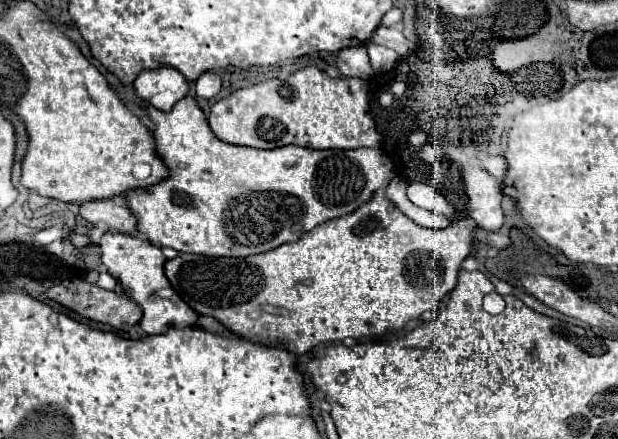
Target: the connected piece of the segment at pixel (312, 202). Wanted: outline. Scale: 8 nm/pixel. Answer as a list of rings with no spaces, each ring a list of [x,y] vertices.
[[[190,95],[180,99],[168,113],[160,111],[160,109],[148,105],[148,103],[144,103],[144,107],[146,107],[146,113],[148,113],[150,121],[156,125],[152,135],[154,135],[158,153],[160,153],[166,169],[168,169],[168,177],[162,179],[160,183],[150,185],[148,189],[130,189],[124,195],[124,199],[126,199],[128,209],[132,211],[132,215],[138,219],[136,229],[140,233],[144,233],[150,239],[150,243],[154,243],[158,247],[172,247],[172,249],[182,251],[182,253],[200,253],[200,255],[206,255],[206,257],[246,257],[246,255],[270,251],[270,249],[274,249],[282,243],[288,243],[288,241],[296,241],[302,233],[310,231],[312,227],[316,227],[316,225],[320,225],[328,219],[348,215],[362,203],[362,183],[346,183],[346,169],[342,169],[342,163],[338,163],[338,151],[334,151],[334,149],[316,151],[316,149],[304,149],[304,147],[298,147],[298,145],[286,145],[286,147],[280,147],[280,149],[254,149],[254,147],[250,149],[250,147],[242,147],[242,145],[224,143],[210,131],[202,109],[198,107],[196,99],[192,99]]]

